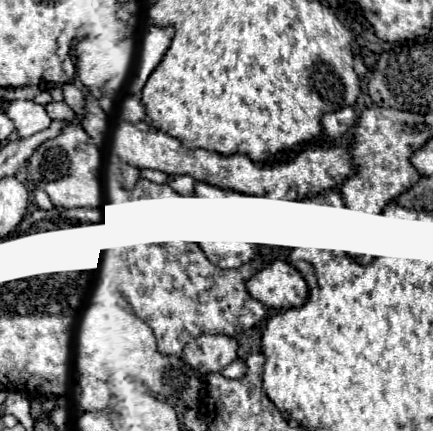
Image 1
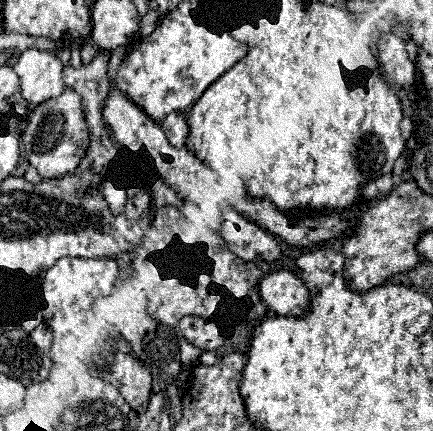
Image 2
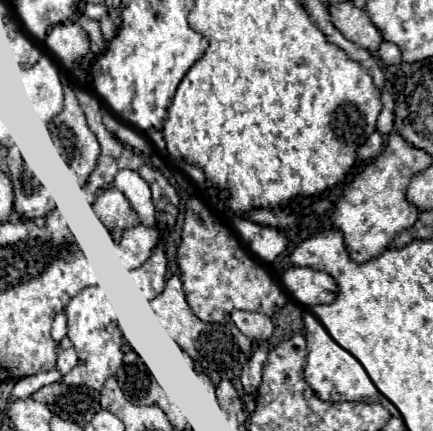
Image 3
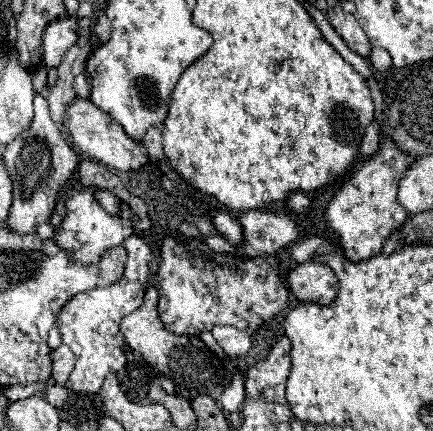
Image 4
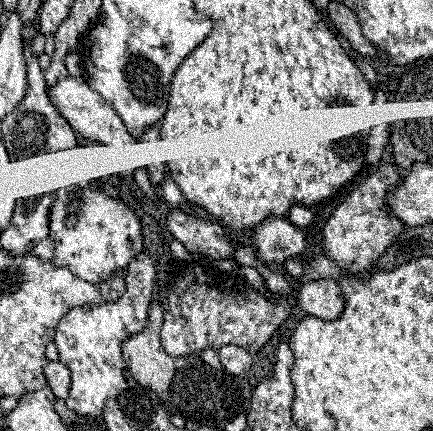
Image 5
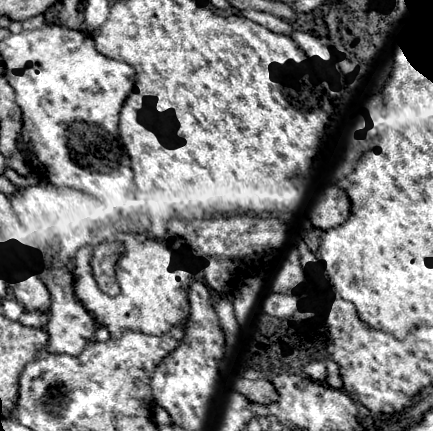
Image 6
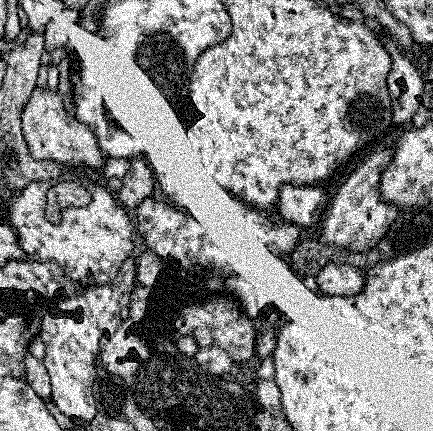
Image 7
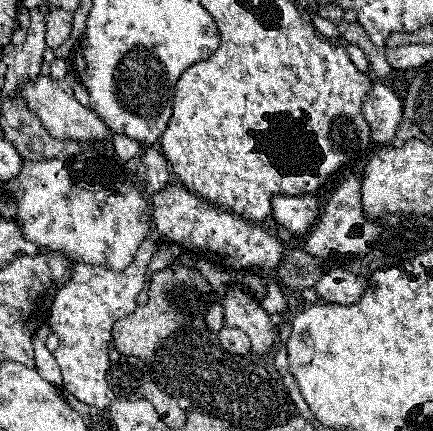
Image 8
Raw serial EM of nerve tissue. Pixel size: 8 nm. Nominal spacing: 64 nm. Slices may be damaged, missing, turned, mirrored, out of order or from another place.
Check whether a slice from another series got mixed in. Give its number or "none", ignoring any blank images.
none

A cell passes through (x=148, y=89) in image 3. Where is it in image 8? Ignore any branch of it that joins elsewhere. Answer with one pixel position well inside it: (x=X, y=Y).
(x=147, y=26)

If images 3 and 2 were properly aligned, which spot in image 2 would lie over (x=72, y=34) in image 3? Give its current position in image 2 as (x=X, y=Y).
(x=120, y=4)

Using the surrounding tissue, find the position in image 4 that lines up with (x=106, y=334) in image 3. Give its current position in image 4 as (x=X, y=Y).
(x=109, y=336)

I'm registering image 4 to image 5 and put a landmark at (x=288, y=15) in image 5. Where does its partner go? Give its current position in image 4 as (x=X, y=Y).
(x=291, y=34)

